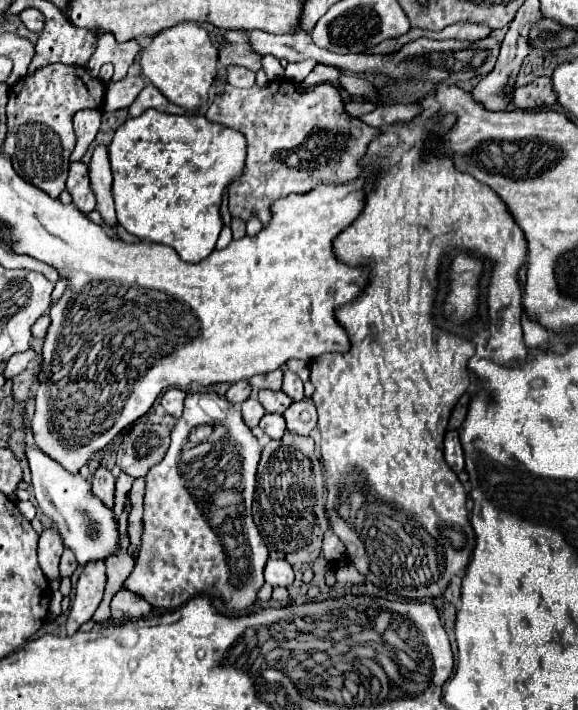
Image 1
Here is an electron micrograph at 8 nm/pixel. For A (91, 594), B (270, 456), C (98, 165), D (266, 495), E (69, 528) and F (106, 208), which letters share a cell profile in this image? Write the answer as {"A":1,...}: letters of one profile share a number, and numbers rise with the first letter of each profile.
{"A":1,"B":2,"C":3,"D":2,"E":4,"F":3}

